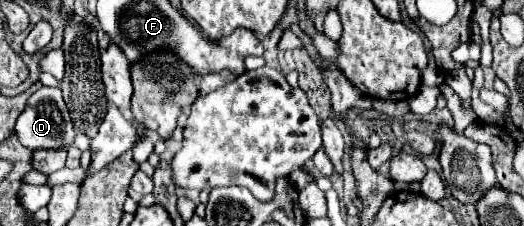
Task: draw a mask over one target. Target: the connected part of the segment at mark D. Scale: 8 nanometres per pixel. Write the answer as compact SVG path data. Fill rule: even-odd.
M42 86L36 94L28 98L26 110L16 120L16 134L22 146L30 150L38 148L68 148L74 144L74 126L70 120L70 112L62 100L60 88Z

